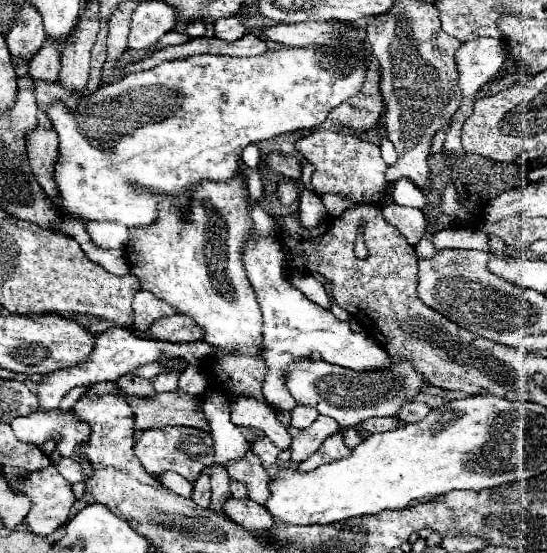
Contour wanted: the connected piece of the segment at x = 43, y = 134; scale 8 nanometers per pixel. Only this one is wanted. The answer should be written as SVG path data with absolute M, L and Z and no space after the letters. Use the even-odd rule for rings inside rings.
M37 125L25 135L27 157L37 183L45 191L53 191L53 159L57 157L57 133Z

